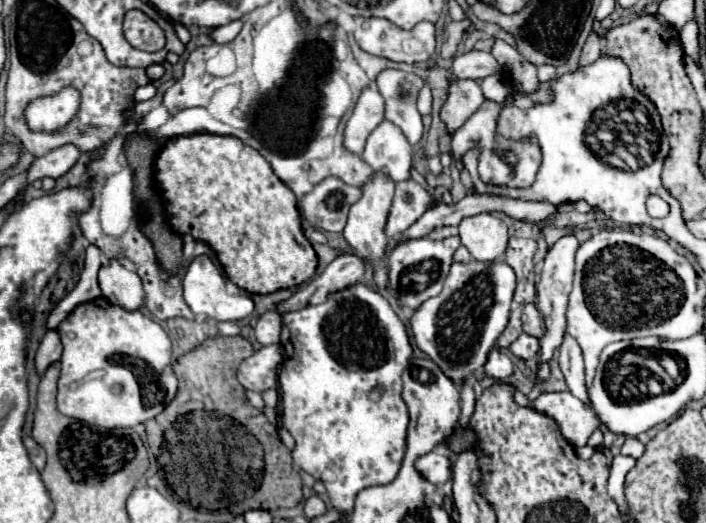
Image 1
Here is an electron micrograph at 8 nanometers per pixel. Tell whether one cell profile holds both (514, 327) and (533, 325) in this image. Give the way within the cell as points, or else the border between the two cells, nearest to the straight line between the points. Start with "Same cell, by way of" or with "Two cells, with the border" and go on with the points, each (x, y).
Two cells, with the border (523, 305), (523, 312), (521, 315), (523, 331)

